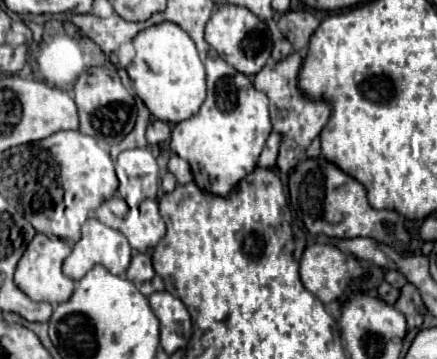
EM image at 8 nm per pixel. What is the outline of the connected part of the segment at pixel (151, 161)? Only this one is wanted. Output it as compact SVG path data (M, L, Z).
M146 147L122 151L116 159L116 175L120 179L118 193L130 205L129 212L138 211L144 199L154 199L158 191L158 163Z

